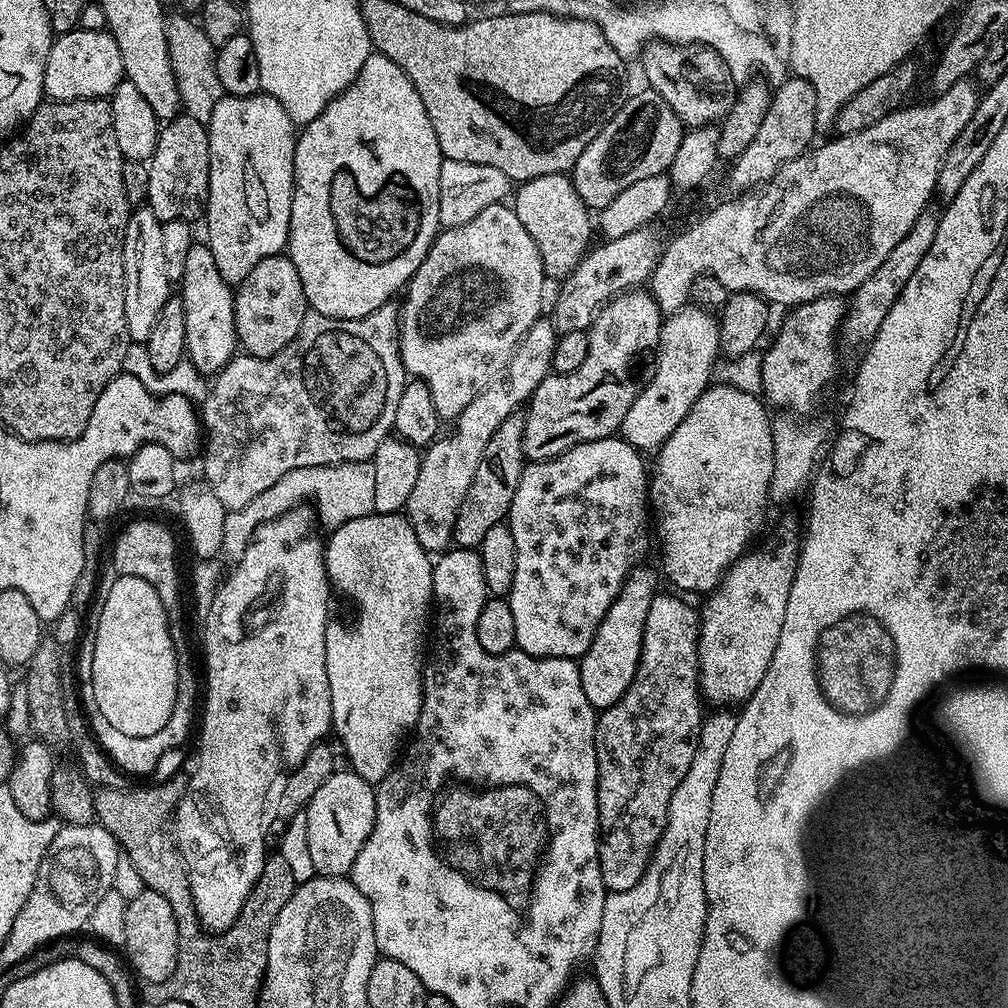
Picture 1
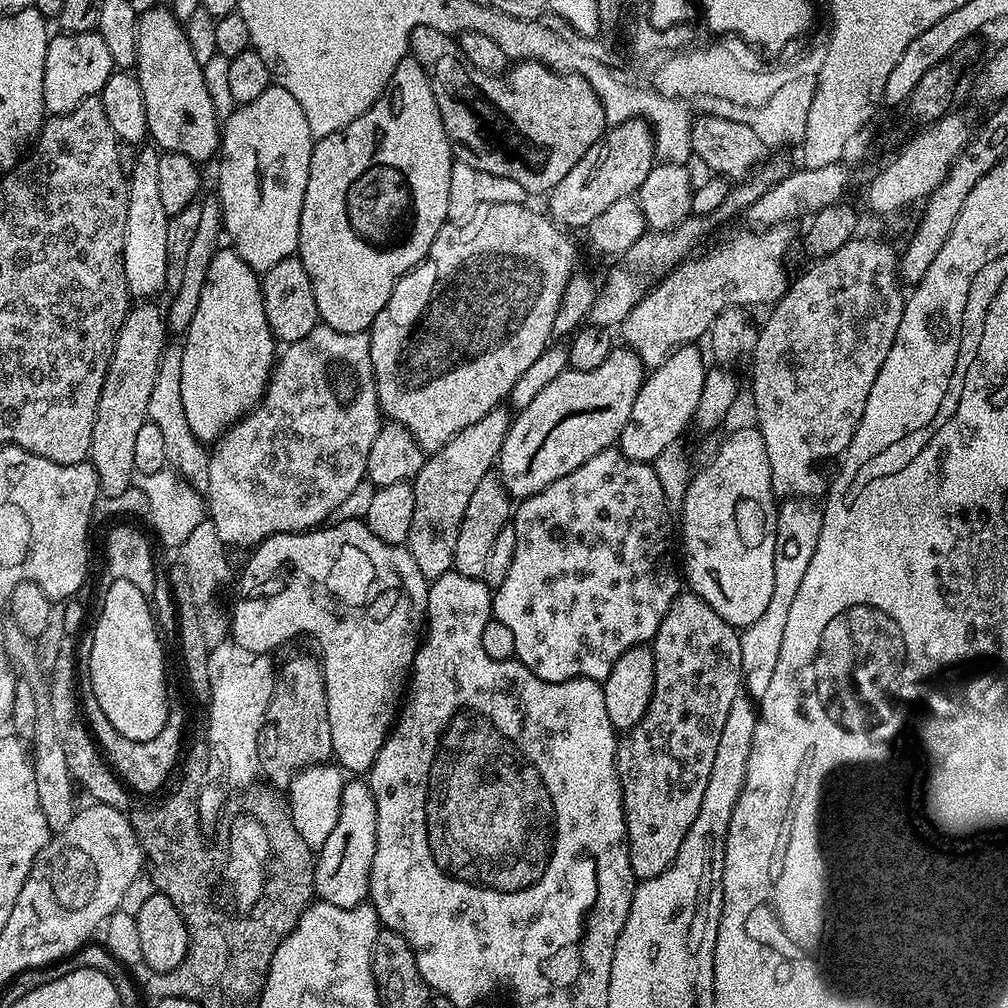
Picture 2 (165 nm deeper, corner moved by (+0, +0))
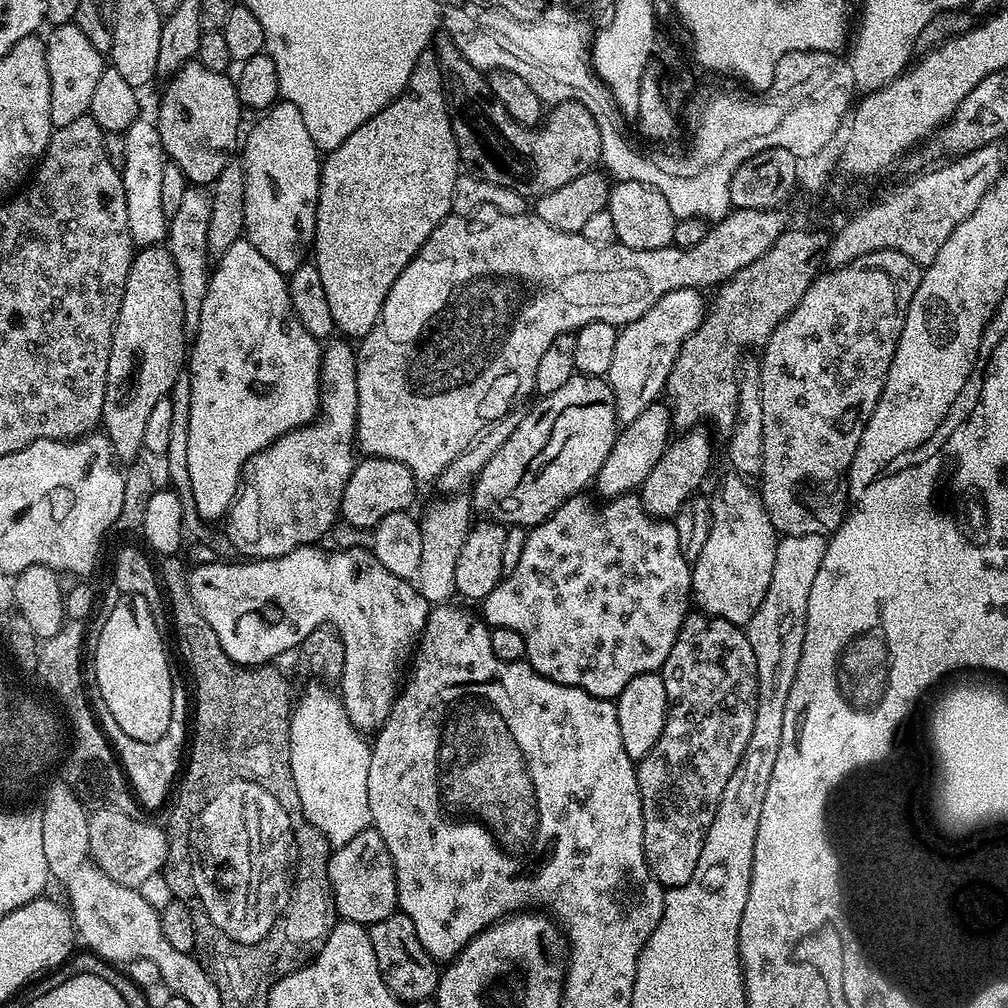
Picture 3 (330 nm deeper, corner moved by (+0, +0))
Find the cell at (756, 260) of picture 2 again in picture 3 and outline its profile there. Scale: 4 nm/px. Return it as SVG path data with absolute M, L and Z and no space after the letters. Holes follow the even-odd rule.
M698 288L670 290L670 294L662 294L662 298L658 298L658 302L654 302L654 306L650 306L650 310L646 310L646 314L642 314L642 318L623 325L617 331L614 342L614 359L610 361L610 370L606 379L614 394L616 418L621 425L627 426L630 422L634 422L634 418L638 418L638 414L642 414L642 410L646 410L661 399L662 393L668 386L670 370L674 366L686 338L690 338L690 334L694 334L694 330L698 330L698 326L704 320L706 315L706 296L705 300L704 296L705 293Z

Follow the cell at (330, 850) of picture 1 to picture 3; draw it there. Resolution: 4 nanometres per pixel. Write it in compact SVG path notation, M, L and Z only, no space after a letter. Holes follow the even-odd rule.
M369 826L364 828L346 846L335 849L328 857L328 887L332 893L335 911L343 920L355 924L377 924L397 911L396 871L386 850L386 842Z

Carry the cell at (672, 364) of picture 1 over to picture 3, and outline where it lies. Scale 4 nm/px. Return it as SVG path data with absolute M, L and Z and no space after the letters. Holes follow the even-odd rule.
M664 402L652 404L642 410L642 414L634 418L634 422L621 427L614 446L610 454L606 454L606 462L602 462L602 470L598 470L594 481L594 488L601 492L601 497L611 498L635 493L643 485L646 474L654 470L654 462L662 458L673 432L672 413Z

